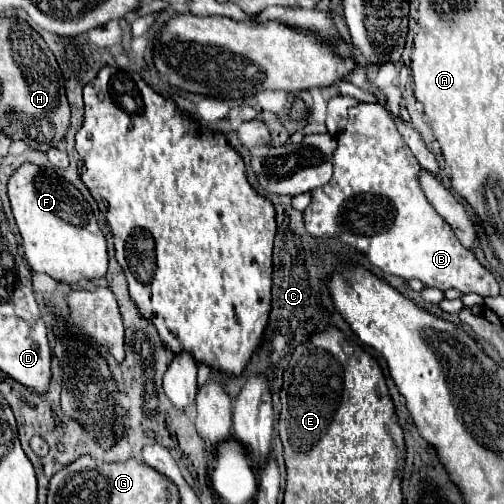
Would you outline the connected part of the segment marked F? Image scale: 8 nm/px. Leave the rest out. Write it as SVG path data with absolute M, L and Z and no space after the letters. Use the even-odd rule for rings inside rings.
M22 164L8 182L8 196L22 234L24 256L34 272L48 274L64 284L78 284L80 280L98 280L106 276L106 236L94 218L92 206L84 200L80 190L64 180L54 168Z

